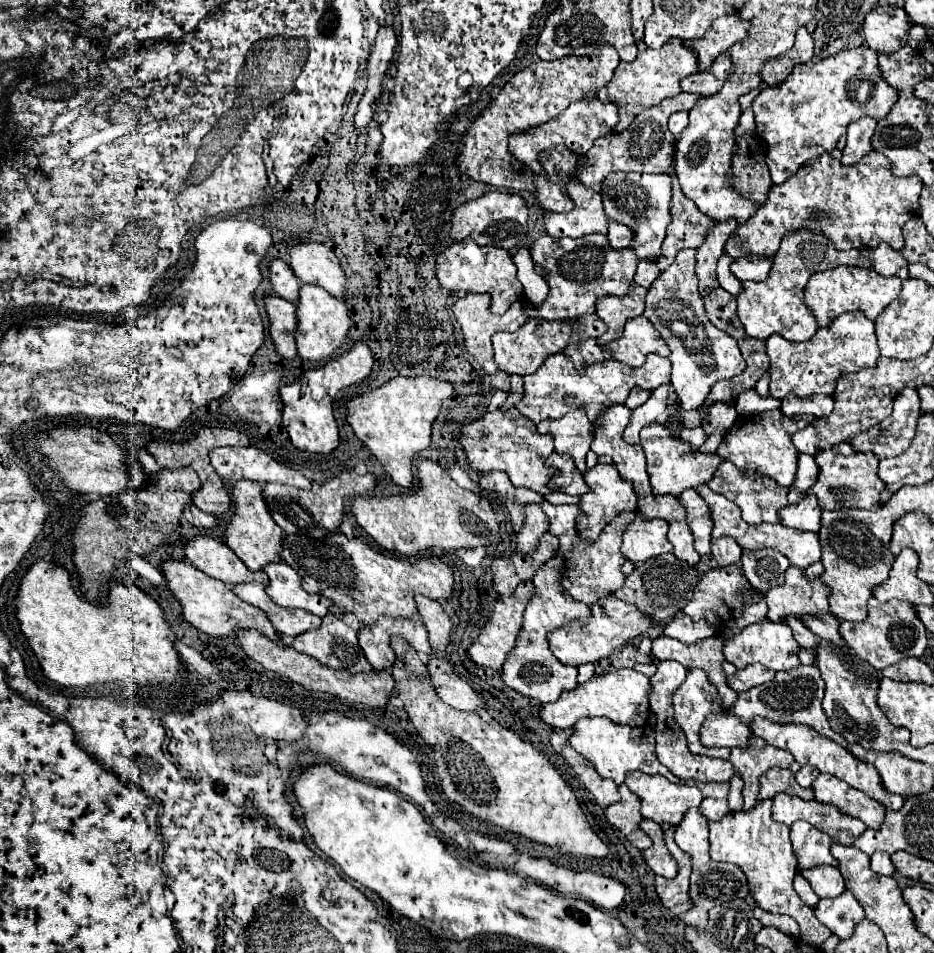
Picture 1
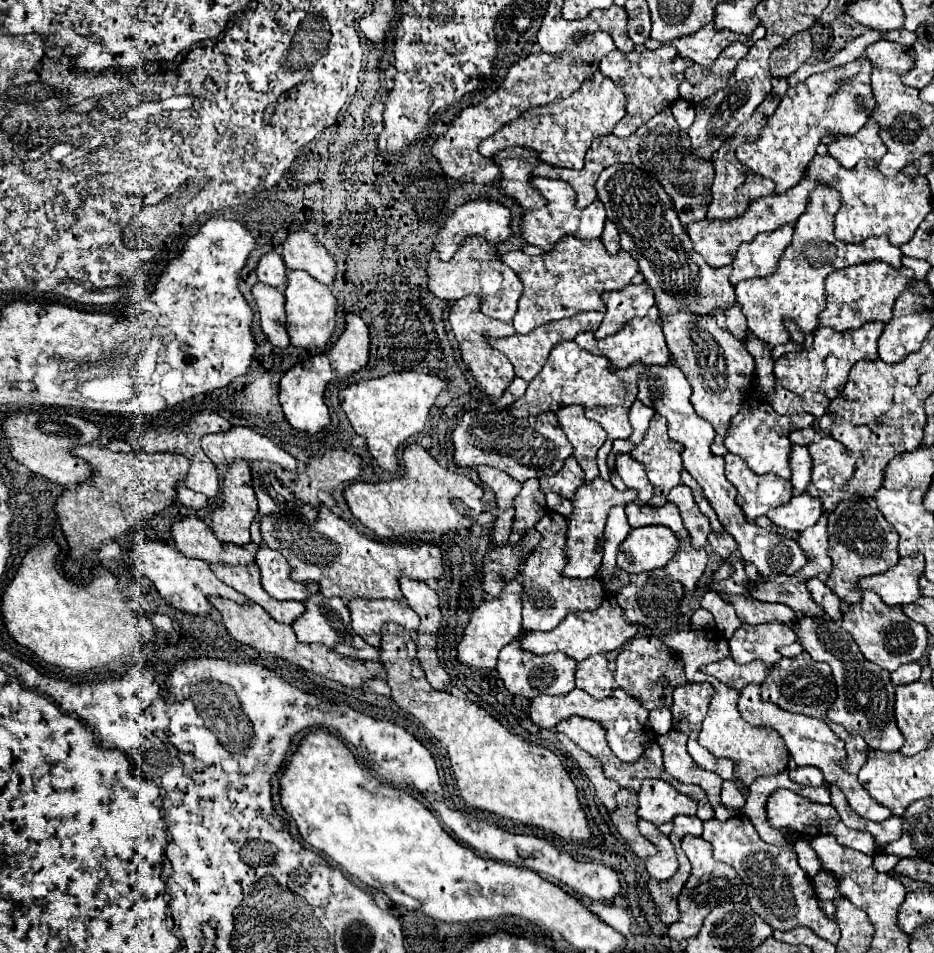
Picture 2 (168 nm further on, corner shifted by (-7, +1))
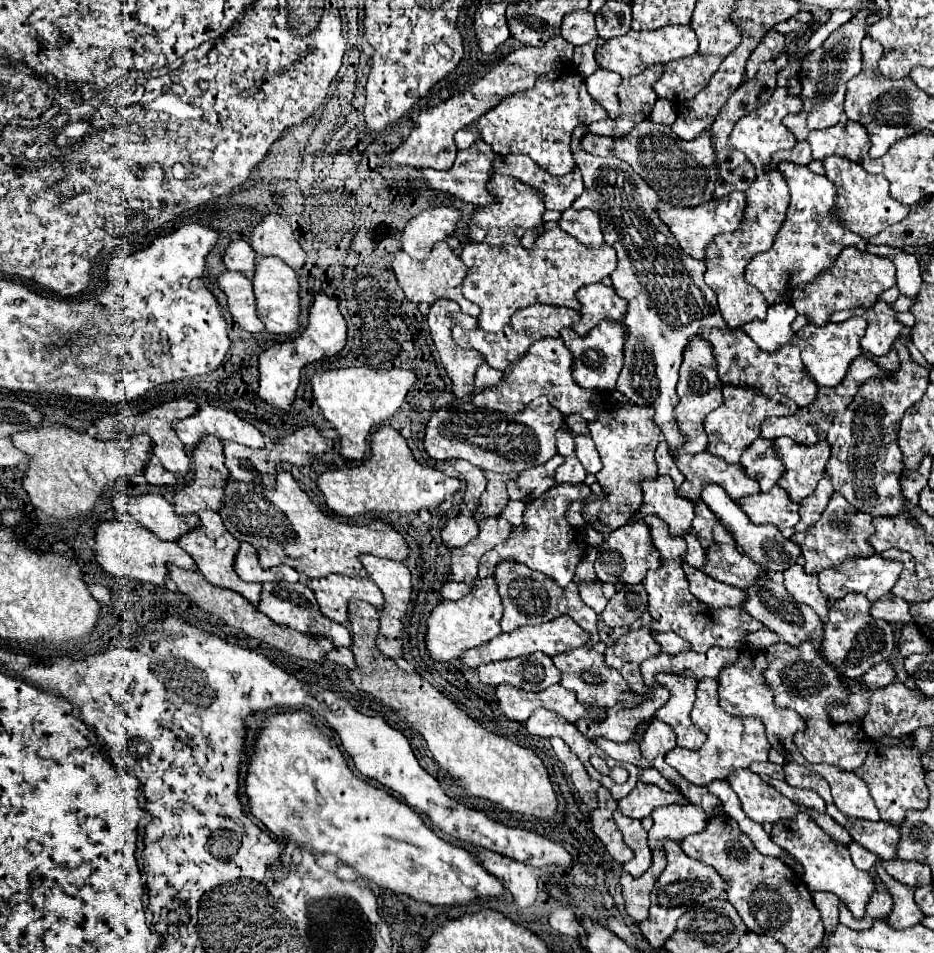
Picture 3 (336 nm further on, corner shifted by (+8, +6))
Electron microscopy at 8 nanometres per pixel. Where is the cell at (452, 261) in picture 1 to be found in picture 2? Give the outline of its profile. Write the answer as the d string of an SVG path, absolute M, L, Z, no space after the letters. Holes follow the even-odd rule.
M470 236L468 240L464 240L454 258L448 262L440 260L438 254L432 252L426 272L428 272L428 288L432 290L434 296L442 300L458 300L466 294L478 294L484 300L482 304L484 314L502 322L512 322L516 314L516 302L524 292L522 280L518 280L514 270L500 260L500 252L496 250L496 246L492 246L480 236Z

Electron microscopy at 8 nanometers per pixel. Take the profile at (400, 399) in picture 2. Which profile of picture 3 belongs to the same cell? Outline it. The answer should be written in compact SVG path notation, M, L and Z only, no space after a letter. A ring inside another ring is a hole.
M345 367L321 371L311 377L313 399L319 405L323 417L333 423L341 439L339 453L347 459L363 459L367 449L369 431L375 431L387 421L405 401L409 387L417 381L413 371L405 369L369 369L369 367Z

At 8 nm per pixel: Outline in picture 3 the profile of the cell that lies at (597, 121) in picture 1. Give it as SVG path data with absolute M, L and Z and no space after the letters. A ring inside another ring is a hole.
M557 69L539 77L529 91L519 91L501 99L493 111L487 111L469 127L459 129L455 133L455 143L457 149L467 149L477 139L483 139L497 155L529 155L541 169L561 177L571 173L575 167L569 151L569 135L573 133L573 127L603 119L607 119L605 109L587 93L585 79L575 71Z

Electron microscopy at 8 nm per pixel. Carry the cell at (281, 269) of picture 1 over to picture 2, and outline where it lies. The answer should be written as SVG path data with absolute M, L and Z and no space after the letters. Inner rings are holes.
M268 252L260 258L256 274L258 274L258 280L264 284L268 284L272 288L284 288L288 268L286 268L282 256L278 256L276 252Z

